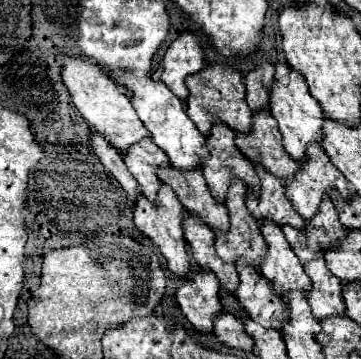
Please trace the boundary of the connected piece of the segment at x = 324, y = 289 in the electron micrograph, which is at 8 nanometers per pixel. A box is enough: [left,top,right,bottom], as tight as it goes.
[304,253,344,319]

